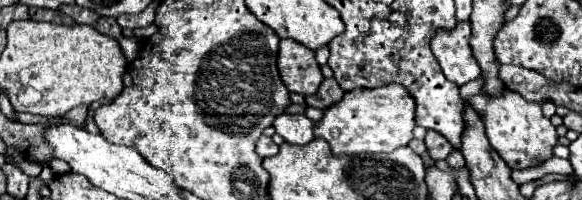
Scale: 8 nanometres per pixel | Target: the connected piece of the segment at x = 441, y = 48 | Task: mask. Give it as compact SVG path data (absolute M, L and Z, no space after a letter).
M464 20L458 22L454 30L438 30L430 42L444 76L458 86L478 78L482 72L480 64L472 54L470 36L472 36L470 20Z

